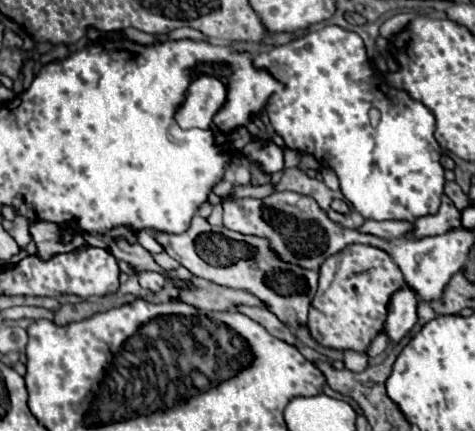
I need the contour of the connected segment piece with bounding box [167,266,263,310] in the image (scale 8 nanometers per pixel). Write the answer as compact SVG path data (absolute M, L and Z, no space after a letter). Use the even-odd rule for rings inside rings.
M179 266L167 272L167 278L183 282L179 288L179 300L195 306L197 310L229 310L231 306L263 306L263 302L245 290L233 290L227 286L217 286L209 280L193 276L187 268Z

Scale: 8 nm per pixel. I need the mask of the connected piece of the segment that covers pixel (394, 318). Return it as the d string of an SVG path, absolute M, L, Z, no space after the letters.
M407 284L393 294L385 322L385 332L393 342L399 342L417 324L417 302L417 294Z

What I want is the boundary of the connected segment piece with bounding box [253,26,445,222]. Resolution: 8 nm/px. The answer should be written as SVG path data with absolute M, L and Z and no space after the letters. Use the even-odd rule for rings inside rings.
M325 26L289 44L273 46L269 52L257 54L253 58L253 66L257 70L267 70L277 82L283 84L279 92L271 94L265 106L273 130L283 138L287 148L309 152L323 164L331 166L341 182L345 200L363 218L413 222L425 214L437 212L445 184L445 170L439 162L441 148L433 136L435 118L421 102L413 100L405 90L389 86L387 80L379 76L367 58L367 50L359 34L341 26ZM371 108L381 112L375 126L369 118Z

